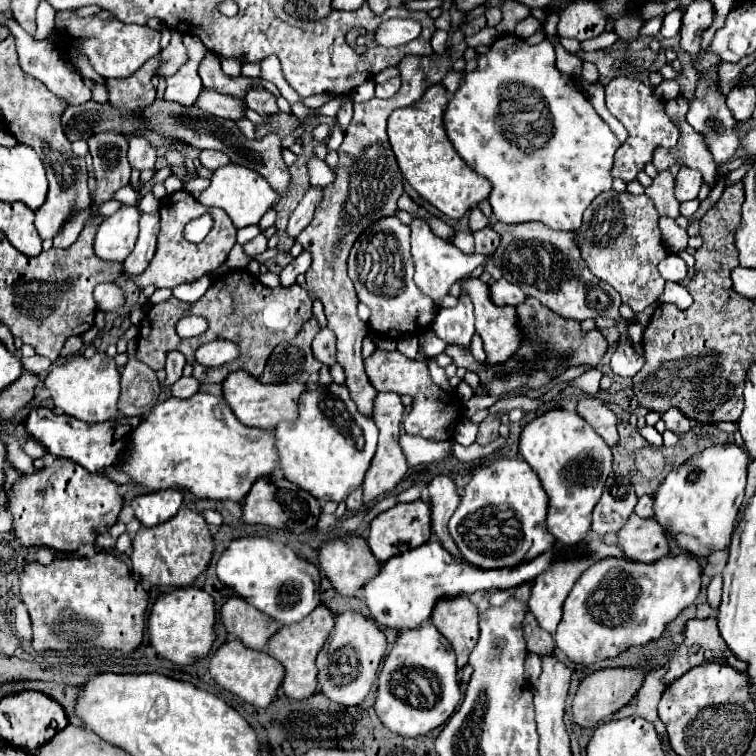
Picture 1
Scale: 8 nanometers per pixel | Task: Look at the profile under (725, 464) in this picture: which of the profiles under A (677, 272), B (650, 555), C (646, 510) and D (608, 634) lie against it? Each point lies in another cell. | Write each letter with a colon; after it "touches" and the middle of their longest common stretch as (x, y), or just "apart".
A: apart
B: touches (661, 526)
C: touches (652, 505)
D: touches (692, 554)

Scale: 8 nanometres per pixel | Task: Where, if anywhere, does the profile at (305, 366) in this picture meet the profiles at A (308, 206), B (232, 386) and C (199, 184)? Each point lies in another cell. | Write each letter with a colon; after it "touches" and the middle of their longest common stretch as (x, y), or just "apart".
A: apart
B: touches (284, 383)
C: apart

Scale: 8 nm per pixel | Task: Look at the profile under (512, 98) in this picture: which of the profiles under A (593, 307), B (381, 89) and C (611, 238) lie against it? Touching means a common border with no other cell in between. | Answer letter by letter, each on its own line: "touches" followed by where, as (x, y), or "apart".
A: touches (534, 221)
B: apart
C: touches (589, 205)

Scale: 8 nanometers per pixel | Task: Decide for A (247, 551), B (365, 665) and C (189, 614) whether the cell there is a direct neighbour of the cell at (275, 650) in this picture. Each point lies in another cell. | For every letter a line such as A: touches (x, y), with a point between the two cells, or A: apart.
A: touches (302, 619)
B: touches (319, 651)
C: apart

